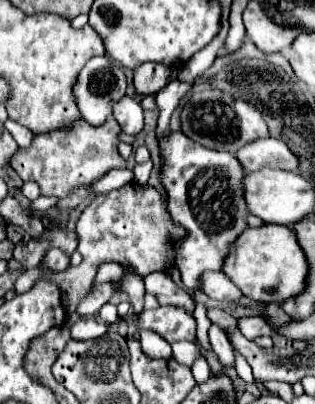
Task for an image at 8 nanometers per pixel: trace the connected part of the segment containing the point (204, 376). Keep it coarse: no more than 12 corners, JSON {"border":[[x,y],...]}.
{"border":[[198,356],[192,364],[196,382],[207,380],[210,365],[206,356]]}

